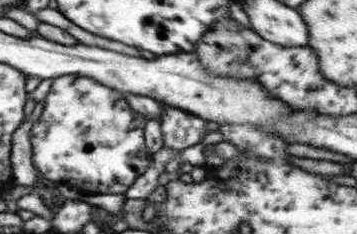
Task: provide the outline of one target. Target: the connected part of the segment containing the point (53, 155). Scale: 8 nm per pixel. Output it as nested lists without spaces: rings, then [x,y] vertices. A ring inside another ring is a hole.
[[[64,76],[56,79],[45,103],[43,114],[32,128],[31,138],[36,167],[46,178],[100,195],[127,193],[136,181],[143,180],[154,158],[148,154],[146,145],[149,119],[135,111],[121,91],[92,77]]]

